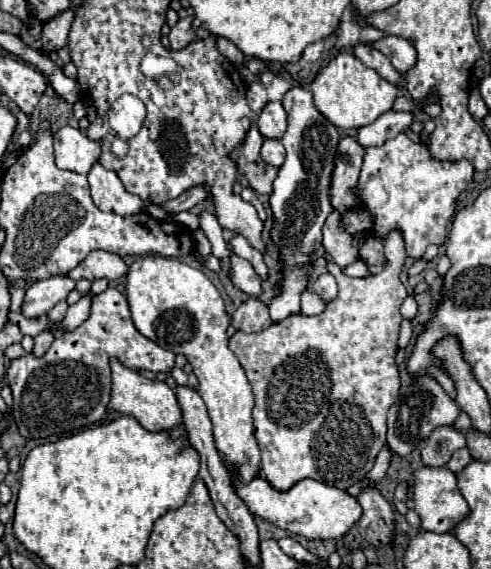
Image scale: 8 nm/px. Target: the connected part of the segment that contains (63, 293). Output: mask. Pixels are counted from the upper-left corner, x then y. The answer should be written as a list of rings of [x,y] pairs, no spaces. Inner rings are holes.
[[[49,277],[35,281],[25,295],[23,303],[23,315],[25,317],[39,317],[45,315],[51,307],[55,307],[59,301],[65,301],[69,291],[75,289],[75,281],[65,277]]]

